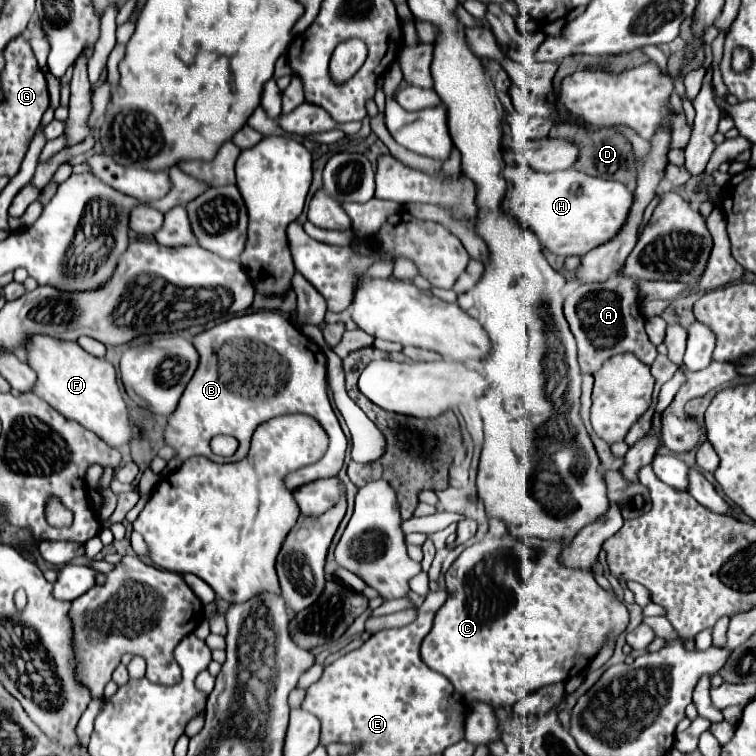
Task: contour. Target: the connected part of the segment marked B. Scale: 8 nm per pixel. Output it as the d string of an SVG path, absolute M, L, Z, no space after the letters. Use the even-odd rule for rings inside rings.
M257 311L215 325L195 335L191 343L197 347L199 365L179 401L179 407L169 415L167 427L163 431L165 445L173 447L175 451L175 457L167 461L165 473L175 471L185 459L193 455L203 455L215 463L241 461L249 453L253 431L261 423L285 413L311 415L321 423L321 427L325 427L329 435L329 449L325 457L309 467L289 473L285 487L295 491L295 487L317 479L335 477L339 473L347 451L347 439L327 397L327 375L325 369L315 369L317 359L309 347L311 341L301 331L297 331L289 319L275 311ZM261 343L265 343L265 347L285 363L283 369L277 369L275 363L269 363L269 357L261 355ZM215 435L235 437L239 441L235 455L213 455L209 441Z

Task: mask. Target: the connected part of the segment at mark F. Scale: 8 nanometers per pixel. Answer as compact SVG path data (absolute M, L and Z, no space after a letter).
M37 335L33 341L29 339L23 351L27 353L29 367L37 373L37 383L33 385L33 393L37 397L45 399L67 419L73 419L93 431L107 445L123 447L129 443L129 411L117 387L115 367L109 361L89 355L75 341L49 339L47 335Z

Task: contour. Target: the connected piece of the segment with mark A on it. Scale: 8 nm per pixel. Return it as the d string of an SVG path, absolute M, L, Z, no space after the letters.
M613 275L613 279L601 283L583 283L565 297L563 311L571 333L577 339L581 373L595 375L601 365L617 353L633 353L645 365L655 361L657 349L645 333L645 319L639 309L639 287L635 279Z

